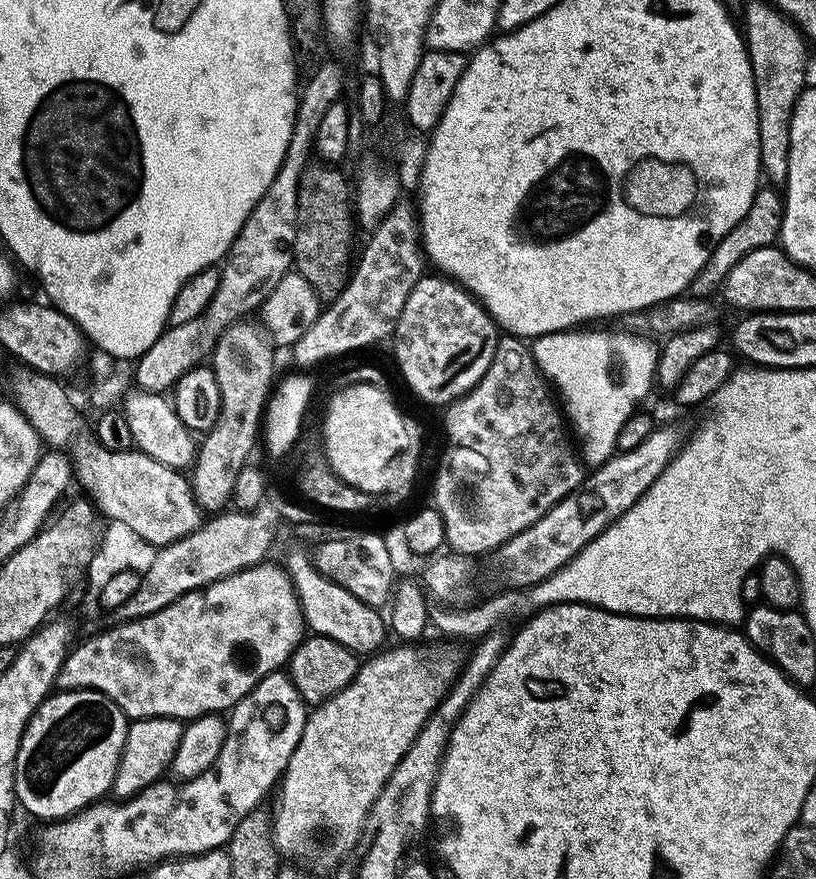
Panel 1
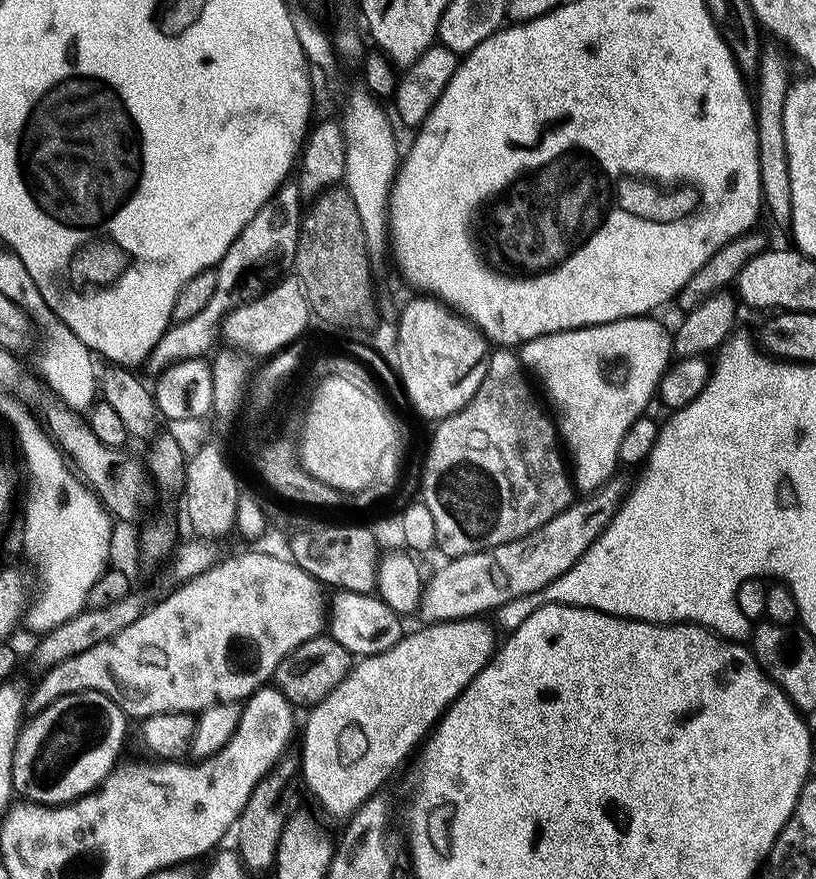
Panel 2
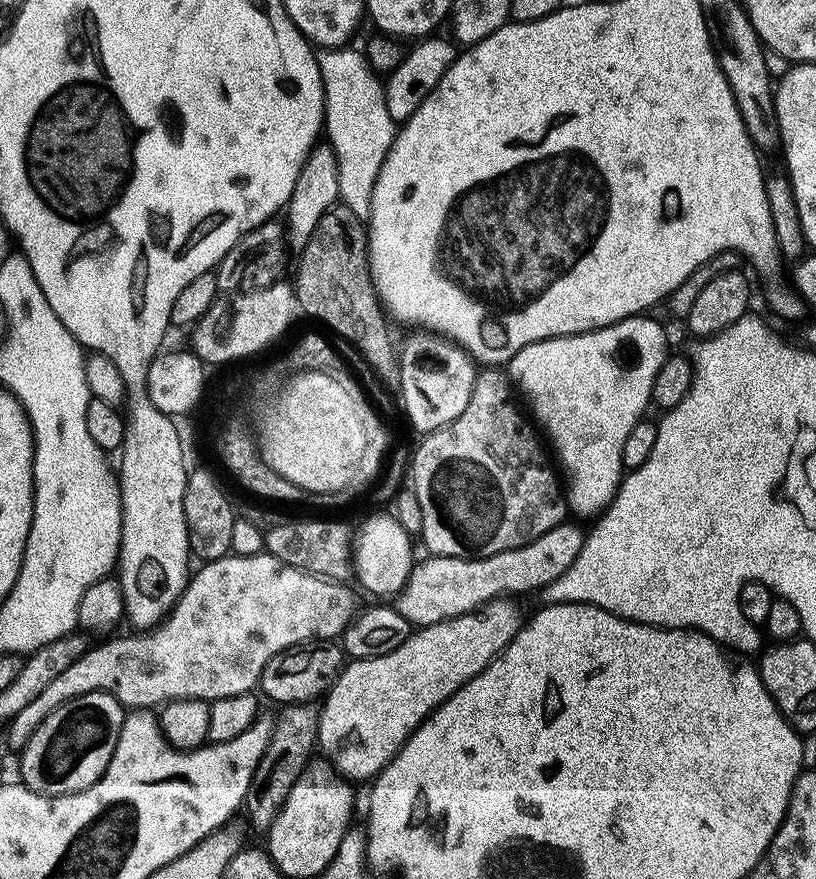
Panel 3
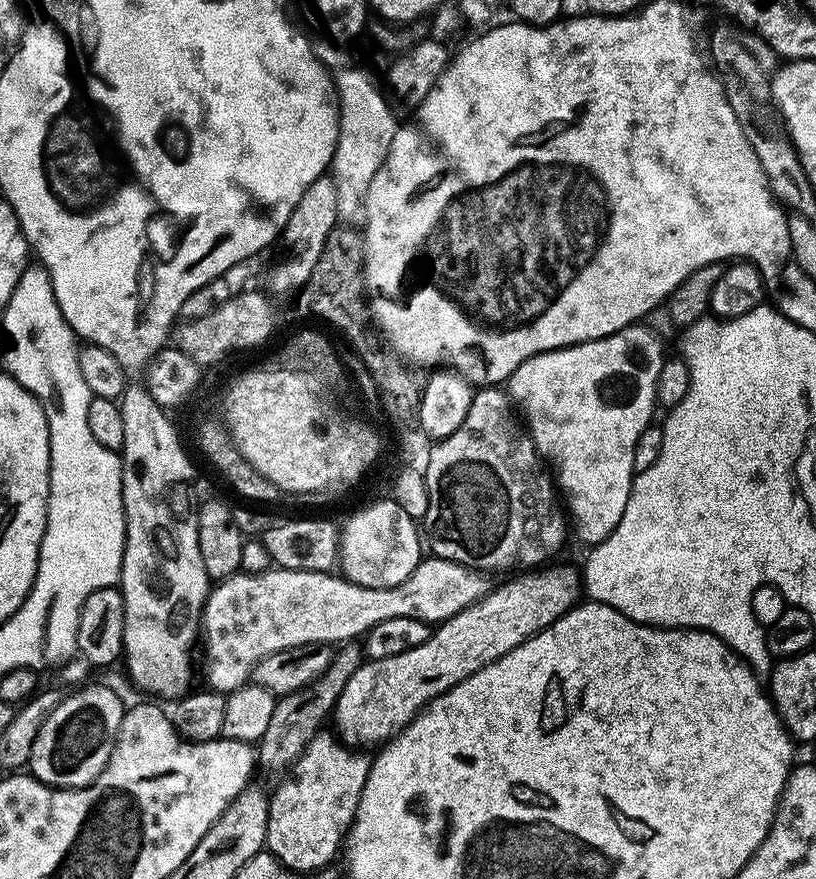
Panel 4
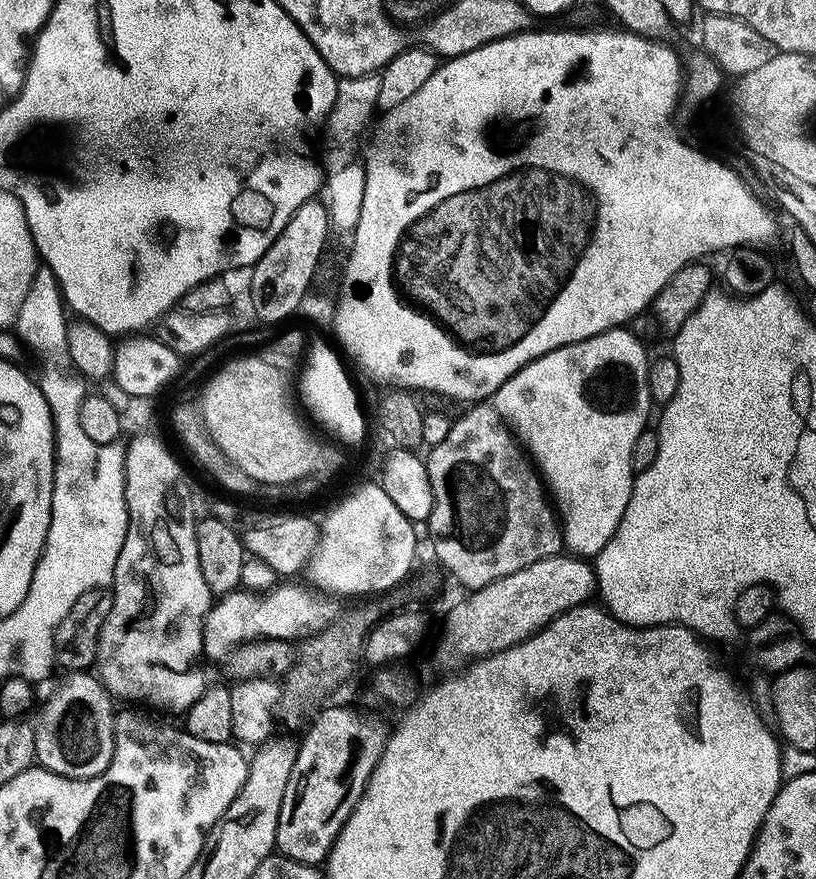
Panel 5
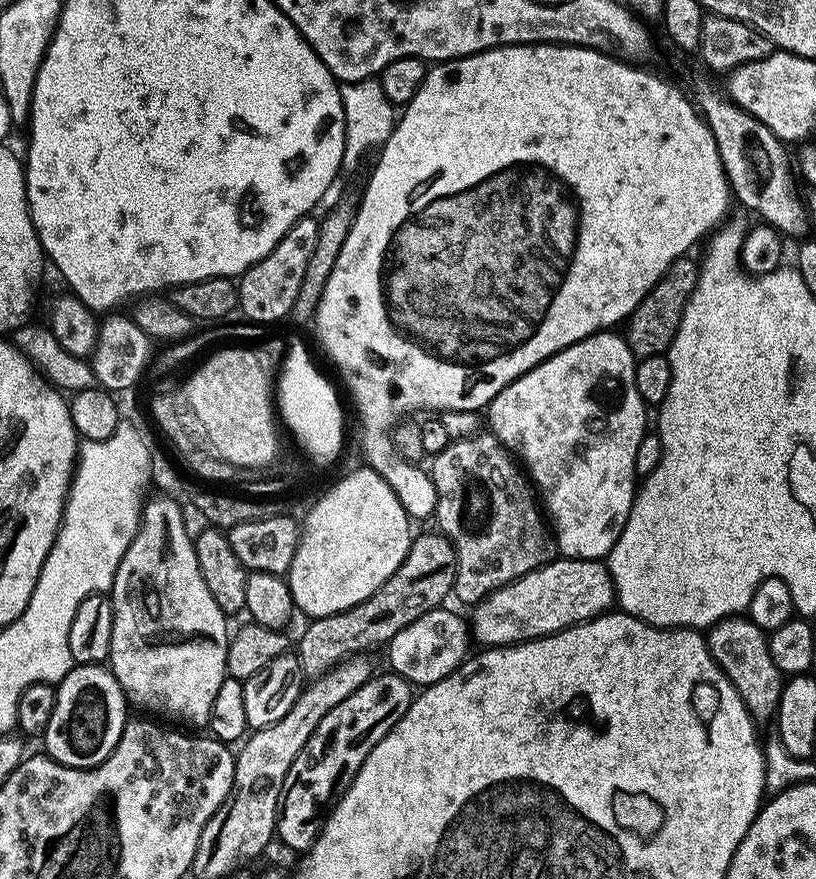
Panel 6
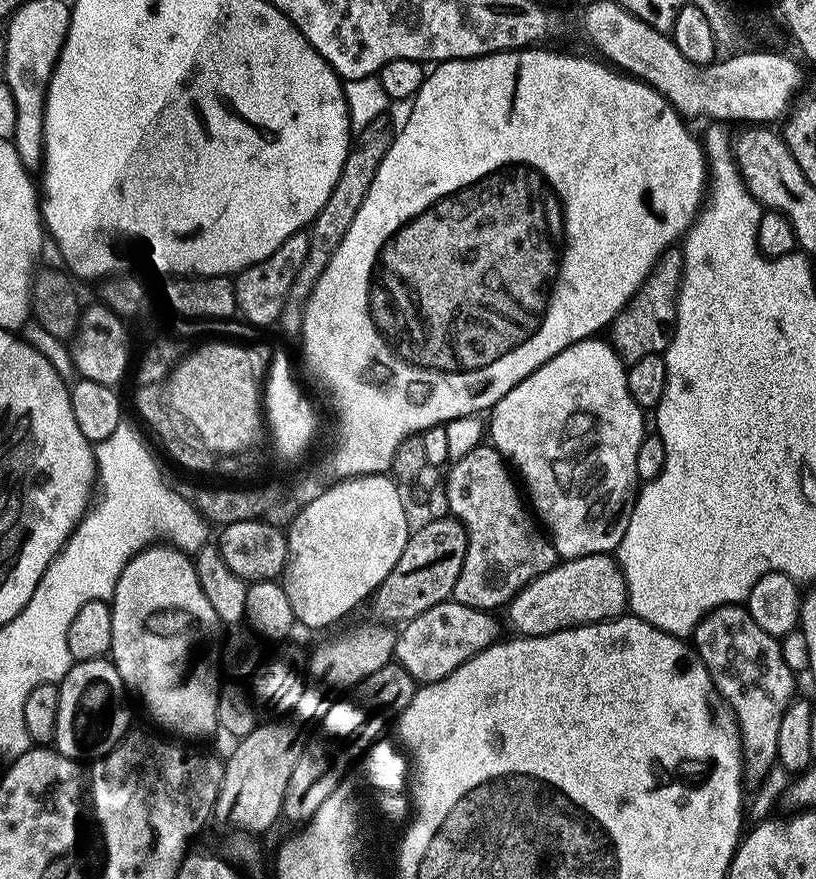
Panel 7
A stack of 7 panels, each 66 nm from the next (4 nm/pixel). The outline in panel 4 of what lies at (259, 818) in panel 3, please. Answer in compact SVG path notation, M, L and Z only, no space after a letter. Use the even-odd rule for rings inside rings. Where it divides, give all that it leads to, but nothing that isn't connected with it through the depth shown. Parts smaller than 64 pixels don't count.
M356 646L341 647L344 649L333 655L330 666L313 684L277 699L274 715L270 717L270 726L266 726L266 734L262 734L258 742L258 764L261 769L269 768L272 772L281 771L280 773L291 769L302 754L302 750L306 750L306 746L315 738L317 732L325 727L324 719L327 716L329 719L333 715L342 686L346 686L350 674L354 674L354 670L358 670L358 666L362 663L361 649L352 647Z

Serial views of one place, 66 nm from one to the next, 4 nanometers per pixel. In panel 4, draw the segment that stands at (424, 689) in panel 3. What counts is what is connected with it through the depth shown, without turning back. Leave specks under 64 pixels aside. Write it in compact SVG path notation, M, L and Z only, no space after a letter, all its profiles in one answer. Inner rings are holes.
M543 568L525 571L528 572L525 576L516 576L497 588L495 585L481 600L475 600L448 620L440 621L421 644L402 650L402 654L362 662L358 670L350 674L350 680L346 682L346 686L342 686L342 692L336 699L334 721L336 720L335 731L339 739L348 746L383 745L397 736L434 698L462 682L462 678L470 678L470 674L482 670L482 666L502 658L502 654L510 654L514 646L518 646L523 640L529 640L534 633L542 631L559 616L569 612L578 600L577 577L575 580L564 568Z

